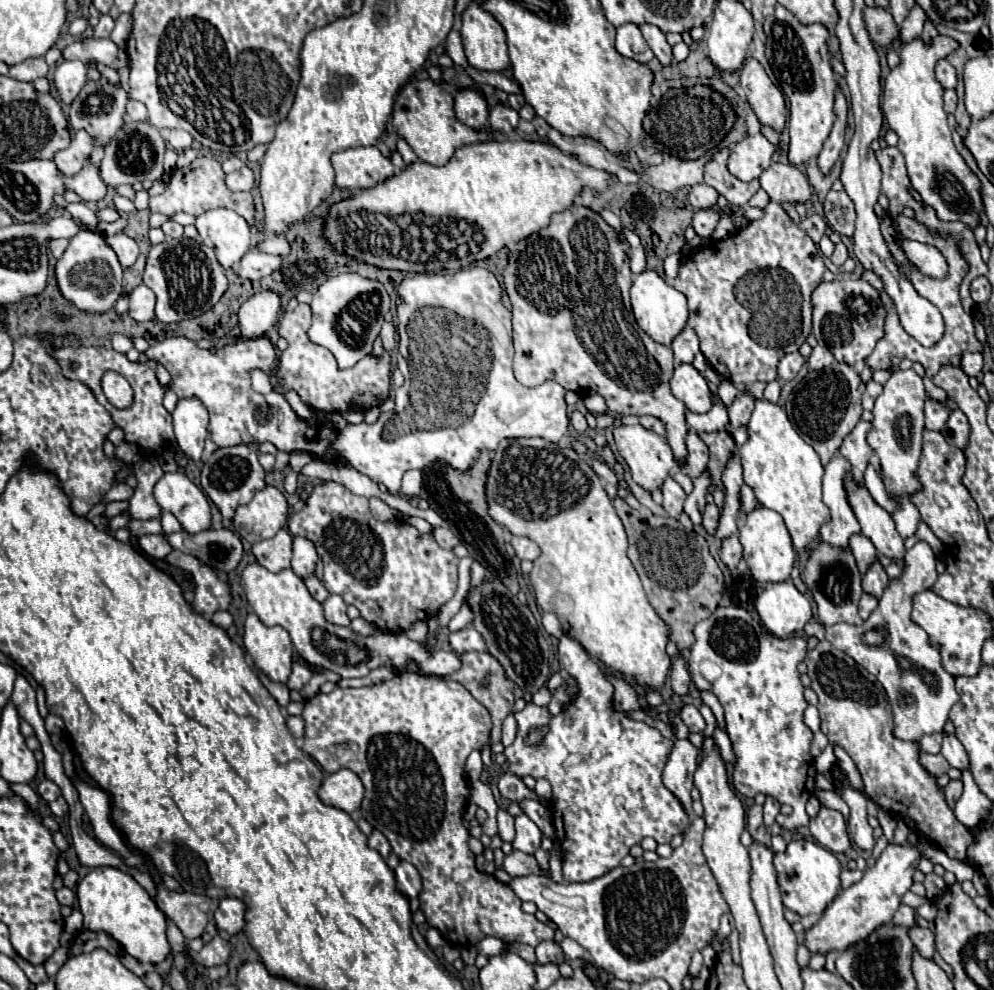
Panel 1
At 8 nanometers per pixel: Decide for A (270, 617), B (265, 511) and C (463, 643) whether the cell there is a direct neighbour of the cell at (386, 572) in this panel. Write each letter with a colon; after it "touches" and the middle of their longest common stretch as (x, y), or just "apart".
A: touches (391, 631)
B: touches (288, 518)
C: apart

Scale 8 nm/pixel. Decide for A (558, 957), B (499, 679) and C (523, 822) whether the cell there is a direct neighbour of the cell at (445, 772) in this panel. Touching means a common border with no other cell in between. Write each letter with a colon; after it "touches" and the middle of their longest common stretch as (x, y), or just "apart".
A: touches (544, 941)
B: touches (475, 699)
C: apart

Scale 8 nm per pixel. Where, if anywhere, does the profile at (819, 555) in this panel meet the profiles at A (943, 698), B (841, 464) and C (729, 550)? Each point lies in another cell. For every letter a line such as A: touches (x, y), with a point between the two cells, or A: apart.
A: touches (845, 623)
B: touches (831, 543)
C: apart

